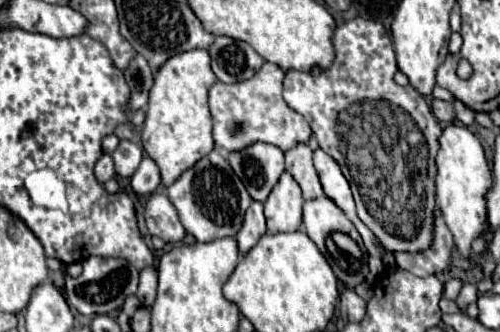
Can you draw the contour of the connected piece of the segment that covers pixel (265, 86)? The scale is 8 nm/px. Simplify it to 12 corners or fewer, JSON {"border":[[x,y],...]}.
{"border":[[283,69],[209,91],[213,141],[243,151],[309,143],[283,101]]}

